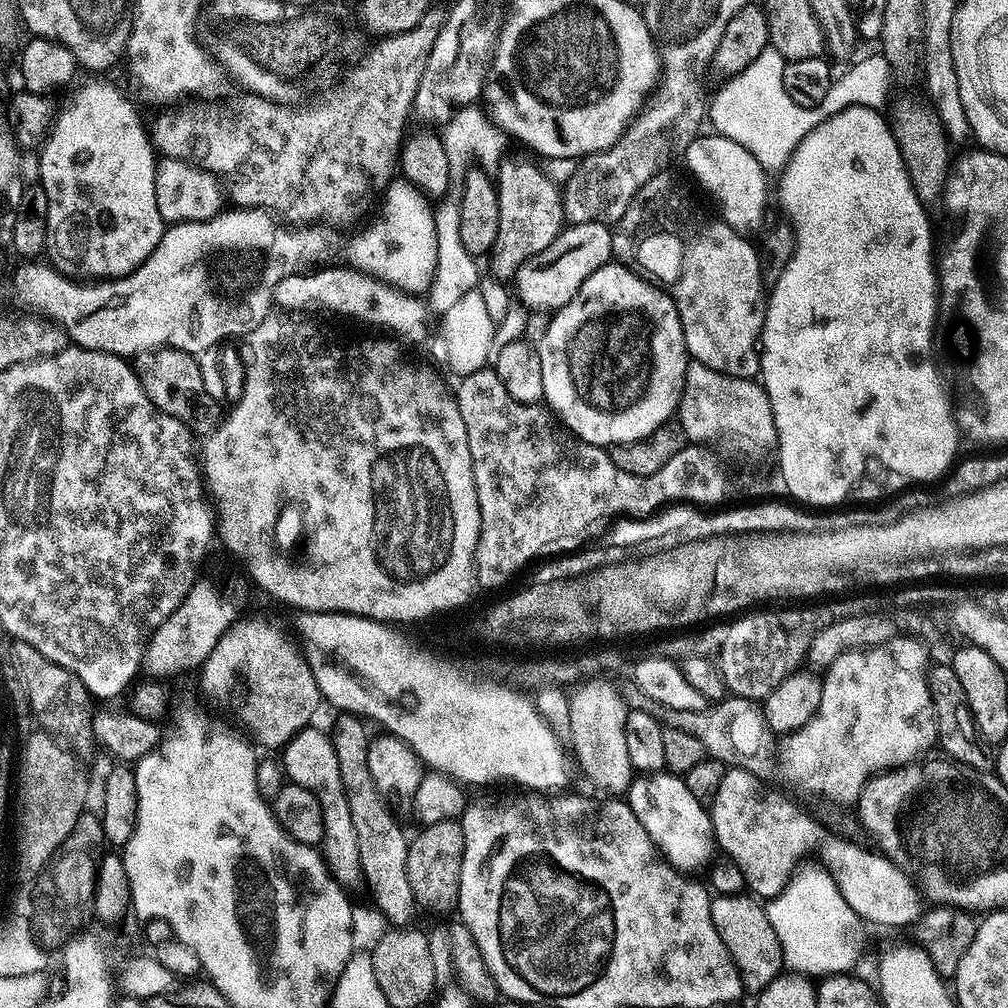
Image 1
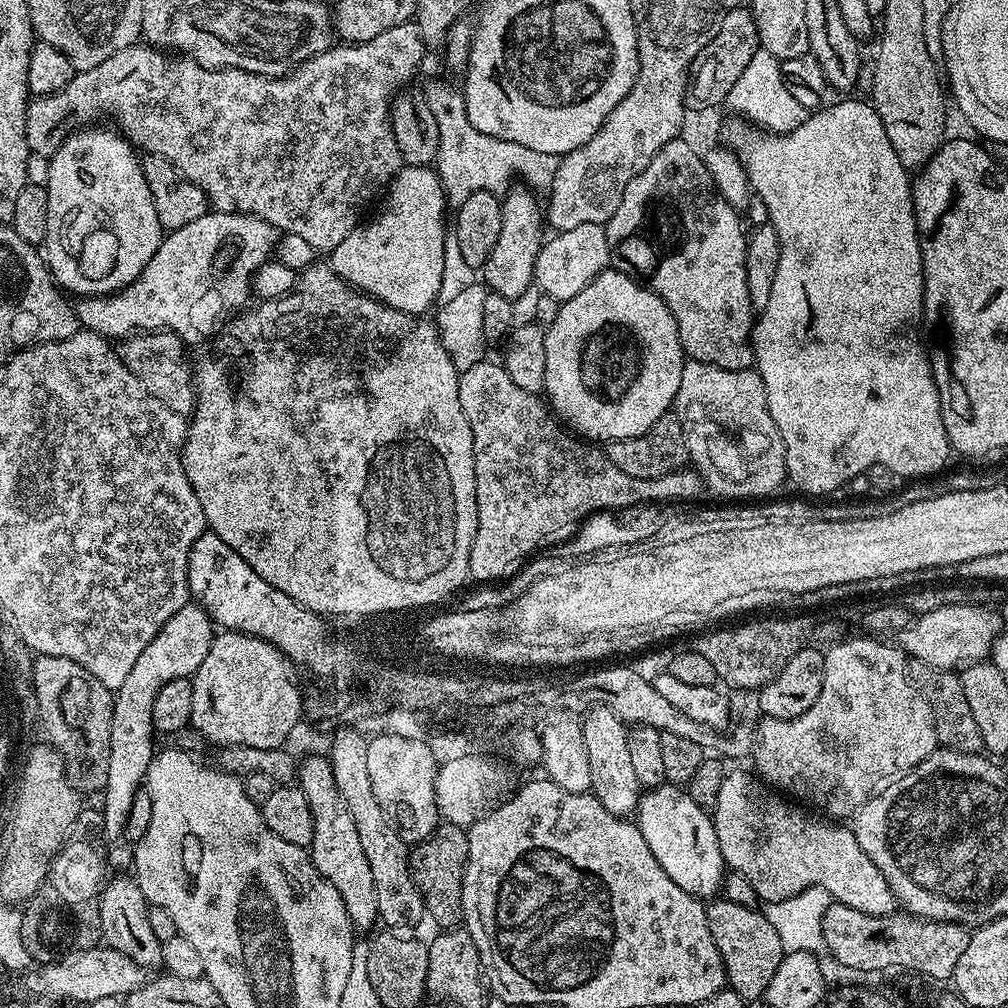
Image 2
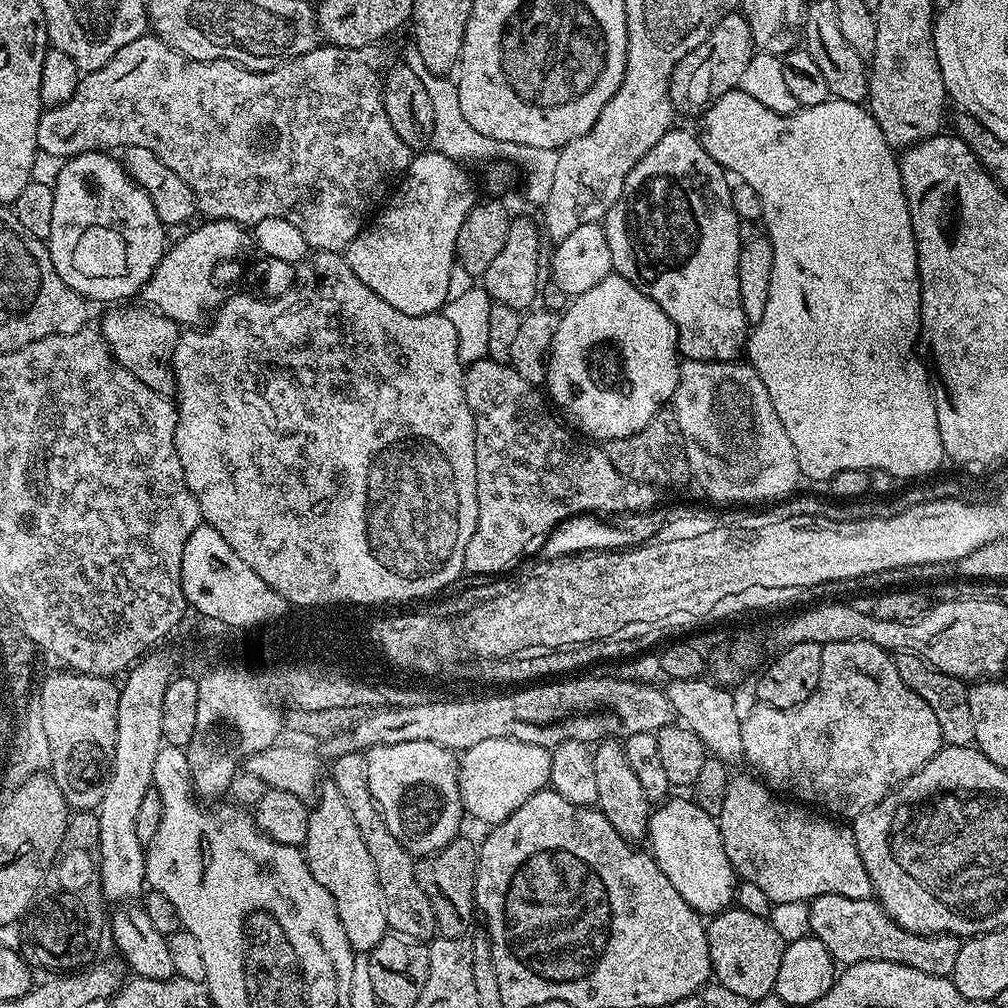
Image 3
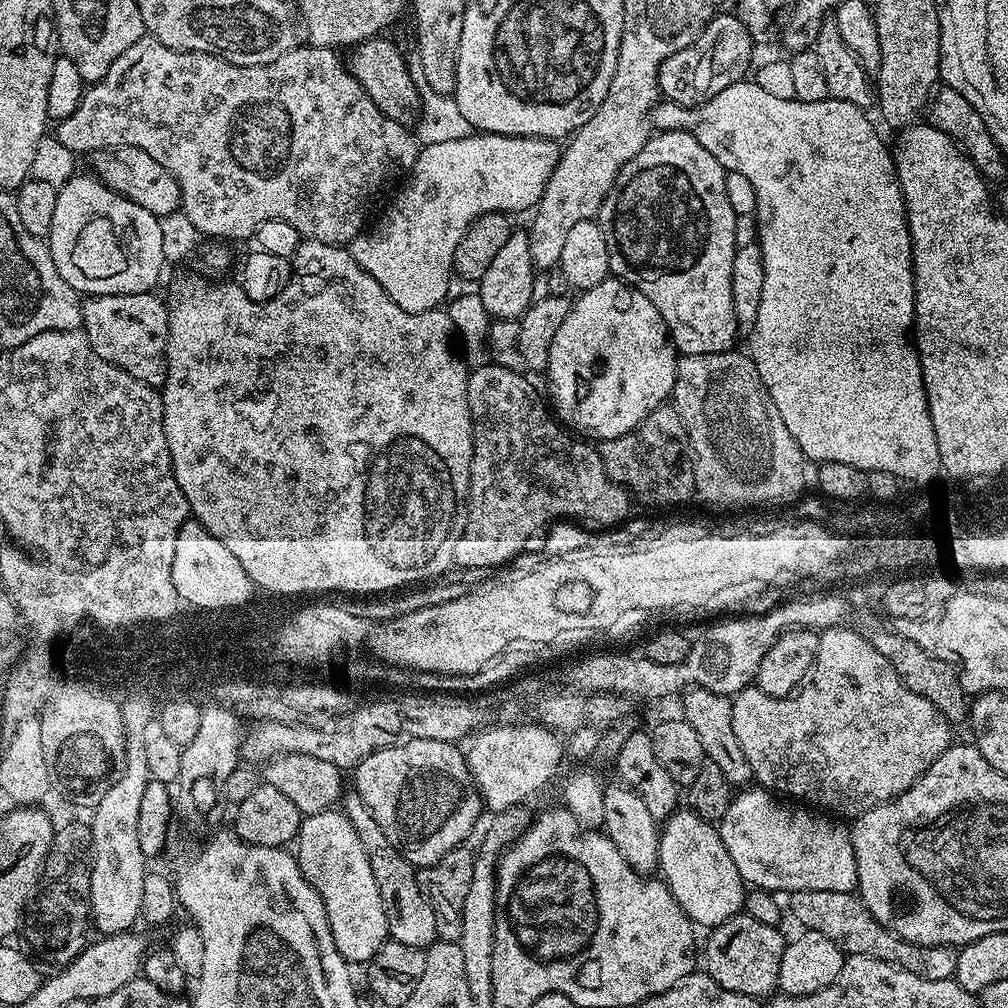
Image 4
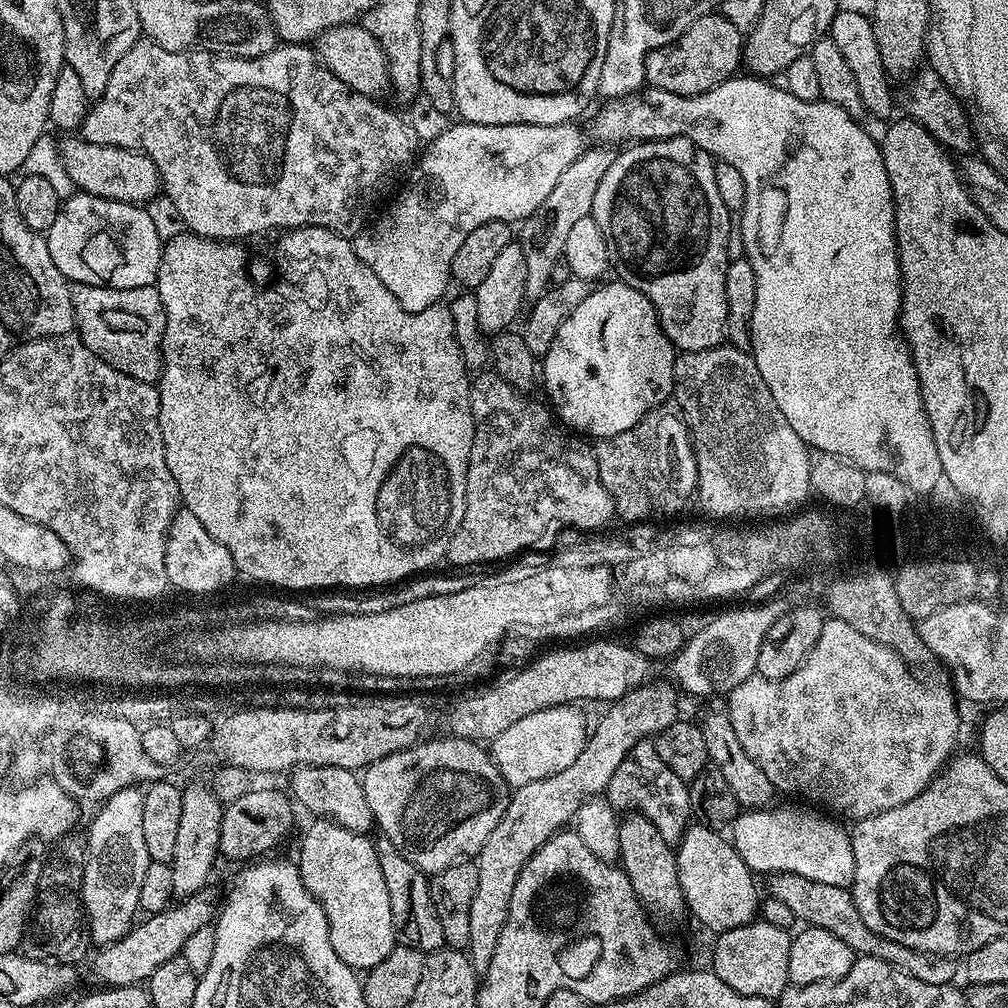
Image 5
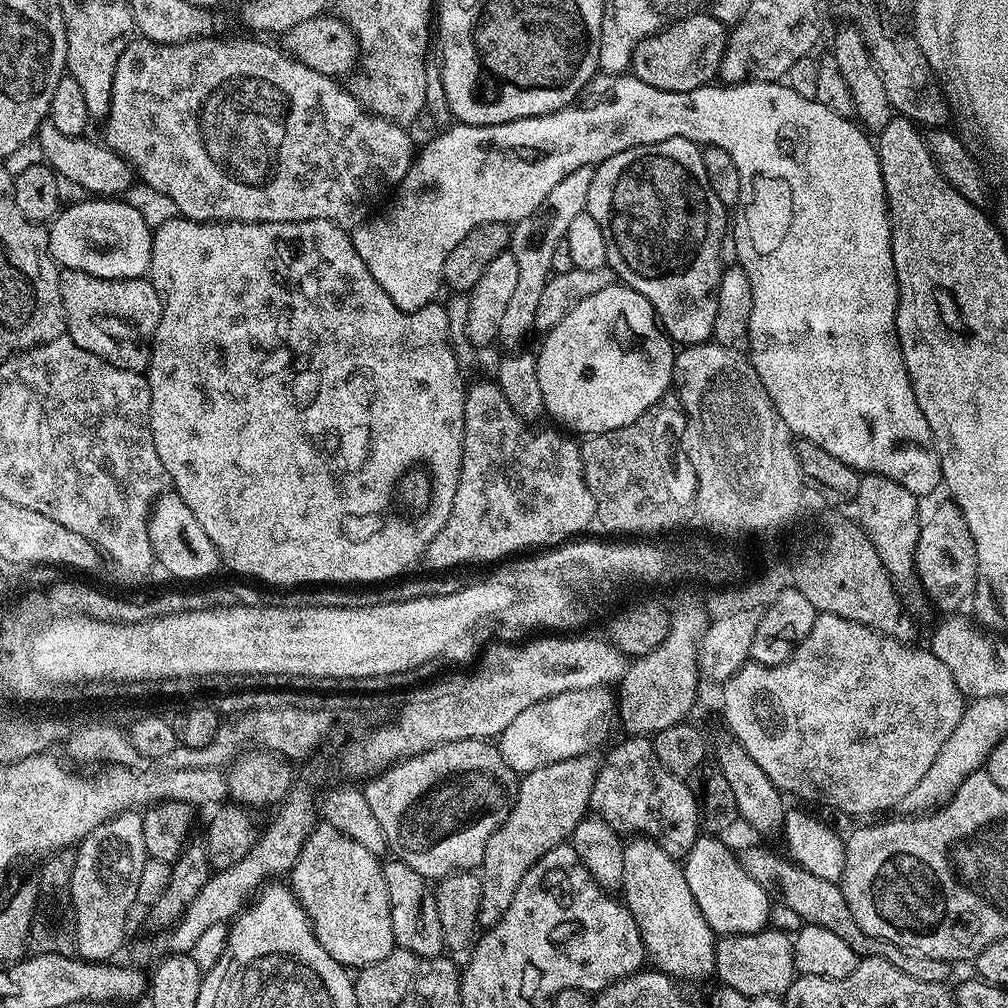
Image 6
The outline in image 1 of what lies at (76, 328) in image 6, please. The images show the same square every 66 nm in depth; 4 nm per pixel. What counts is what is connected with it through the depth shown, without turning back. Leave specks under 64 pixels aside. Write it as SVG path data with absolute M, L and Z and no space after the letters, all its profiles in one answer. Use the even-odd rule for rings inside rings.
M153 348L151 352L137 354L134 367L136 377L142 382L142 390L146 390L150 402L154 402L158 410L188 425L197 437L203 438L212 431L217 416L212 396L204 385L204 372L196 360L199 359L193 353L178 348Z

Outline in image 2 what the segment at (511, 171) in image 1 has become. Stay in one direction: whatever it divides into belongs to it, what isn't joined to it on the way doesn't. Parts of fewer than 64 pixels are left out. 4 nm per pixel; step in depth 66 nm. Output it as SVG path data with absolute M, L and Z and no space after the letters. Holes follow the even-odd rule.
M512 190L503 197L502 203L504 209L502 210L502 230L498 233L498 243L494 245L494 250L490 250L490 258L486 258L482 269L482 280L491 291L502 295L503 298L513 302L519 301L519 296L524 296L528 292L528 287L531 289L534 284L534 277L536 275L536 259L540 253L540 247L544 245L546 239L546 216L542 211L542 204L531 196L531 191L517 192Z

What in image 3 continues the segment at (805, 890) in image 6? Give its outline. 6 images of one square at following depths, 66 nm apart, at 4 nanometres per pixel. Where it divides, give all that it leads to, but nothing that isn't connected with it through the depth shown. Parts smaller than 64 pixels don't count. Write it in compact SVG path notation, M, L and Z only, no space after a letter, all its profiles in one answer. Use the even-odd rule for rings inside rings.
M822 894L807 901L806 907L809 933L824 943L837 965L847 966L867 960L898 962L902 966L922 970L922 974L951 977L962 943L959 936L923 936L906 930L889 918L872 898L859 900L842 898L842 894Z

